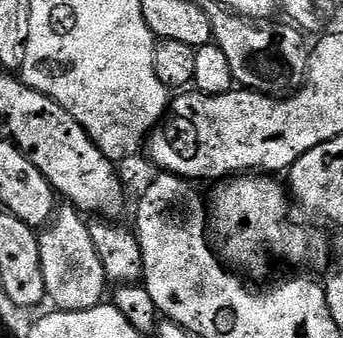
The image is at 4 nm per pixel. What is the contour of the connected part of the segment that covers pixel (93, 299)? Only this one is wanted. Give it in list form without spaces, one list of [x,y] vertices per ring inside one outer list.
[[[63,204],[58,207],[53,221],[39,234],[41,248],[41,272],[45,272],[47,297],[52,307],[60,311],[91,310],[104,301],[103,293],[109,290],[107,273],[101,268],[101,260],[97,256],[97,248],[93,248],[93,236],[88,219],[76,207]]]

